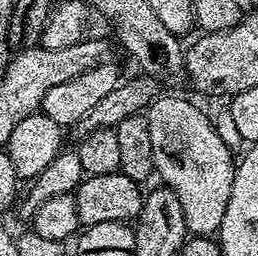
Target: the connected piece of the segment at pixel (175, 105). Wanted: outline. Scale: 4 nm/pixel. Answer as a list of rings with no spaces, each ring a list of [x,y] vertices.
[[[155,96],[144,115],[148,122],[148,130],[152,133],[152,154],[154,155],[154,172],[161,183],[172,188],[180,198],[186,215],[186,231],[196,236],[210,236],[217,233],[220,222],[224,218],[224,210],[228,210],[228,194],[232,194],[232,178],[236,167],[236,156],[233,156],[231,145],[216,134],[209,115],[202,112],[190,100],[182,96]]]

